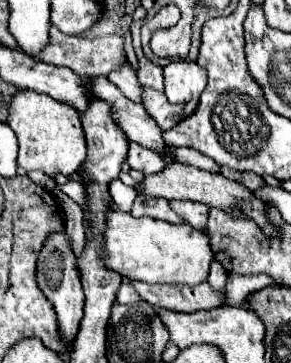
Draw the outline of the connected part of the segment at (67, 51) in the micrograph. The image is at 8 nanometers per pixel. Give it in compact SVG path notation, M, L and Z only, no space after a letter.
M56 26L50 28L50 44L36 56L38 60L44 60L54 66L64 66L78 76L108 76L118 64L126 62L124 52L124 38L122 36L106 36L106 38L84 38L84 36L68 36L60 32Z

